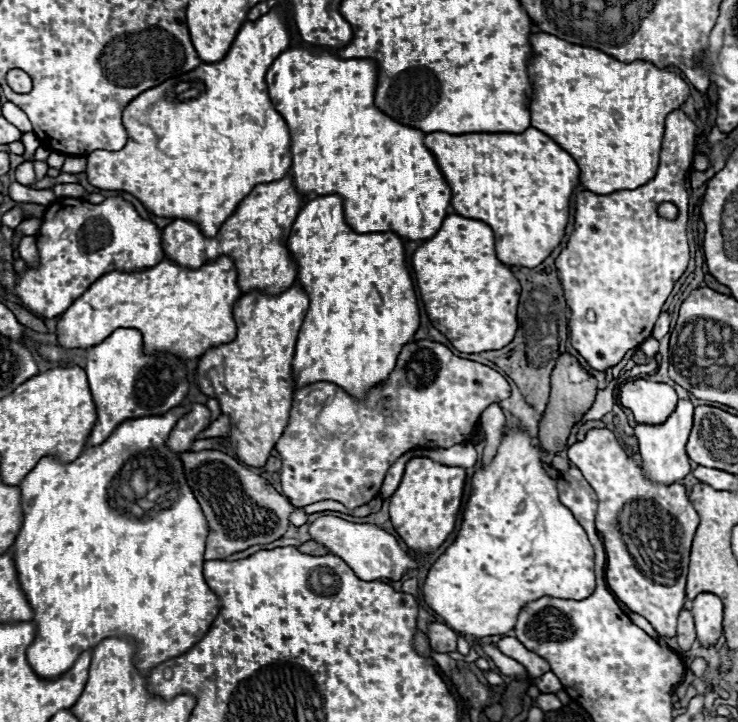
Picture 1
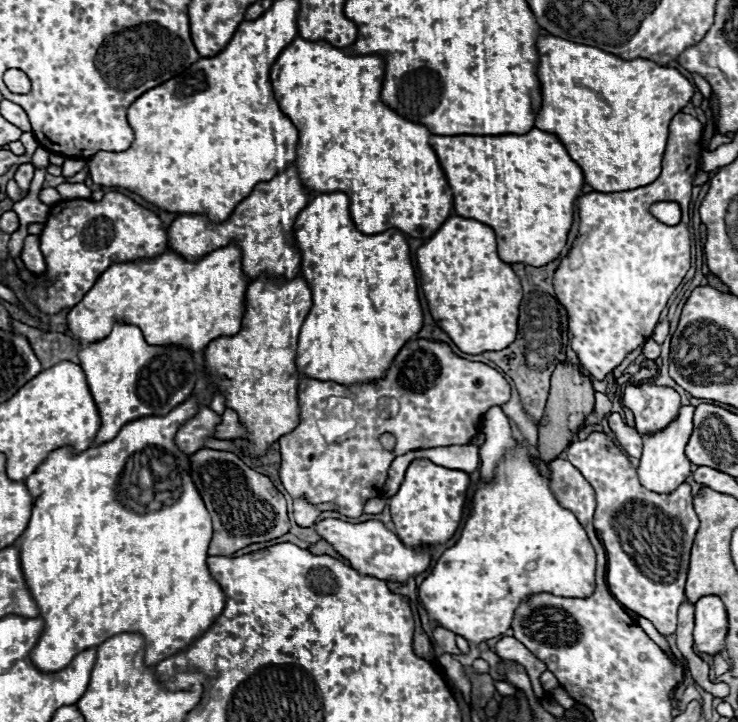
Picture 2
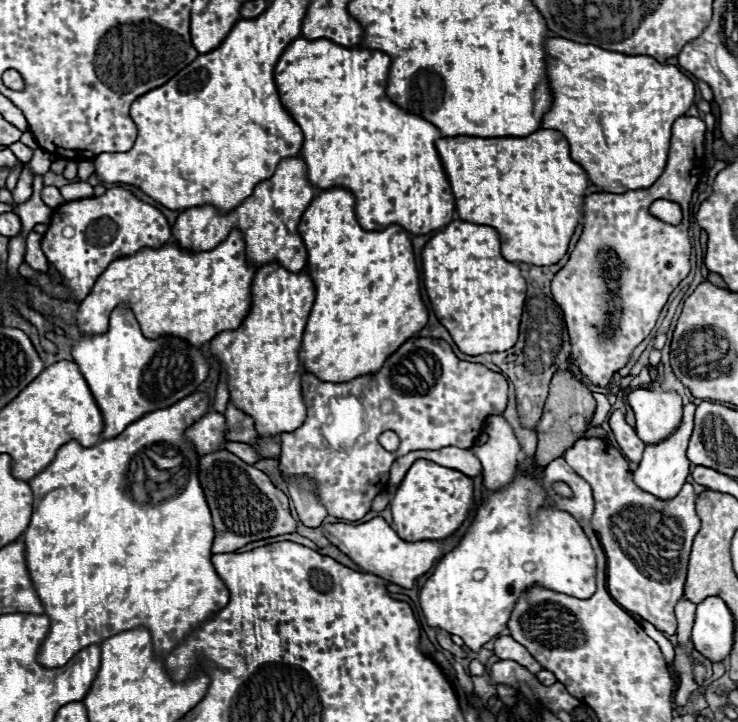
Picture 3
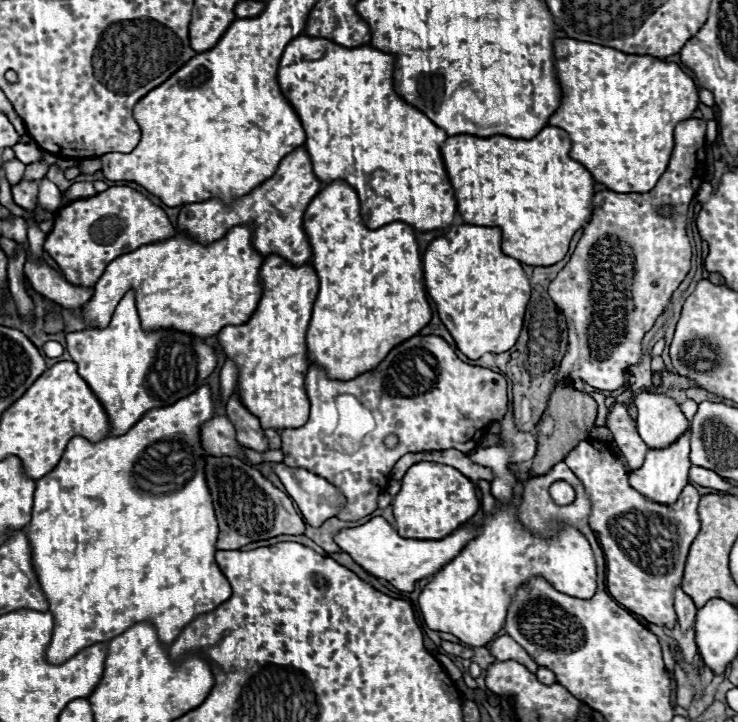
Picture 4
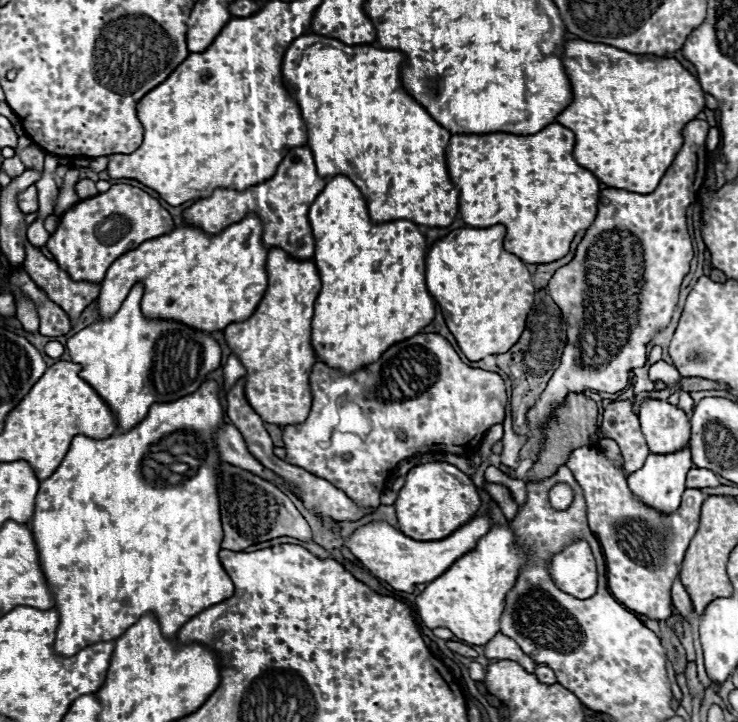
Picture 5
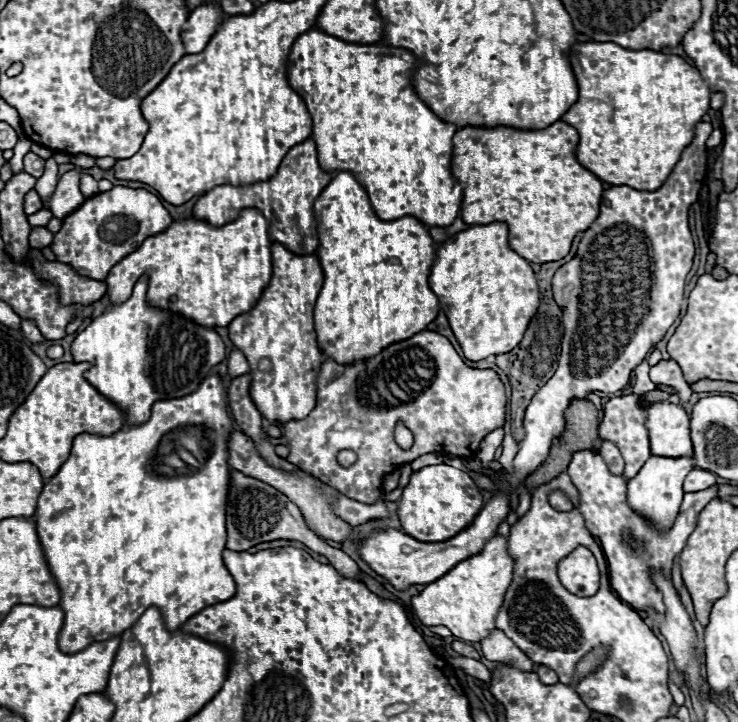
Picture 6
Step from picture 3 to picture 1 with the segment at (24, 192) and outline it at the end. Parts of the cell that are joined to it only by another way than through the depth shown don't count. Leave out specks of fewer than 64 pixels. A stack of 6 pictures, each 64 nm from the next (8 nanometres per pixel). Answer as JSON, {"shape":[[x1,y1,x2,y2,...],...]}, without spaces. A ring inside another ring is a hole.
{"shape":[[24,162,16,168,16,180,24,186,30,186,34,180,36,180,36,174,34,174,34,168,32,168,32,162]]}

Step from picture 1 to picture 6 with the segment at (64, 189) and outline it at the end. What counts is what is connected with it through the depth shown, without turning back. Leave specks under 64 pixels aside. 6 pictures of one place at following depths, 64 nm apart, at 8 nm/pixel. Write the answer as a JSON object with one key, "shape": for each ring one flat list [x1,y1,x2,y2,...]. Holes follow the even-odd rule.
{"shape":[[88,174,80,176,80,192,82,192,84,198,98,194,98,182,92,176,88,176]]}

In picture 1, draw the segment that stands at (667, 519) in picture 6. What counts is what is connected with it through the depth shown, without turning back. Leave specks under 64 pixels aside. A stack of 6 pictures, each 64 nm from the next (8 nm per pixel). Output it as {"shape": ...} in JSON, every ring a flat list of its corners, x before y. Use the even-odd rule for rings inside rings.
{"shape":[[680,400,676,410,668,416,664,424,638,424,636,438,642,454,642,468,646,476,654,482,674,484,690,472,690,458,686,454,686,440,693,426,694,406,690,400]]}

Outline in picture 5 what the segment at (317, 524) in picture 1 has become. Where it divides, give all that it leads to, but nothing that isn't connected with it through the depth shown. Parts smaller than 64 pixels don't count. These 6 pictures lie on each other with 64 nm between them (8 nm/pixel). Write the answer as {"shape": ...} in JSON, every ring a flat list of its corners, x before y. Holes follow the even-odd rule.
{"shape":[[478,516,478,518,472,518,468,524,464,524,462,528,458,528,456,532,452,532,444,540,426,540,424,542,424,540,408,538,400,530,392,528,390,524,376,520,376,522,370,522,354,530,344,540,344,546,356,556,356,560,364,568,370,570,370,574,388,582,394,590,412,592,416,584,434,580,434,576,440,576,442,572,446,572,446,568,450,568,450,564,454,564,458,556,464,556,466,552,470,552,470,548,474,548,474,544,490,530,490,526,492,522,488,516]]}

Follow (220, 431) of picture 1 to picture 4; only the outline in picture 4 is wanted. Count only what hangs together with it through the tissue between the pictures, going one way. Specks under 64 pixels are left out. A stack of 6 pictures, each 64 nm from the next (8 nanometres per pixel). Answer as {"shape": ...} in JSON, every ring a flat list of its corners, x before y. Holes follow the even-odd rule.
{"shape":[[232,394,228,404,226,404,226,418,234,424,236,428,236,440,246,446,252,448,256,452,266,452,268,450,268,442,264,436,264,430,260,428,260,422,254,414,250,414,242,402,238,400,238,394]]}

